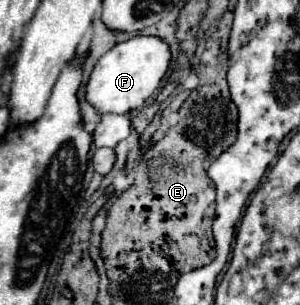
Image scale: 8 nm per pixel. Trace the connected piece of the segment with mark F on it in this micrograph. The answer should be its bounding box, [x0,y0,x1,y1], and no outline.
[85,36,171,114]

